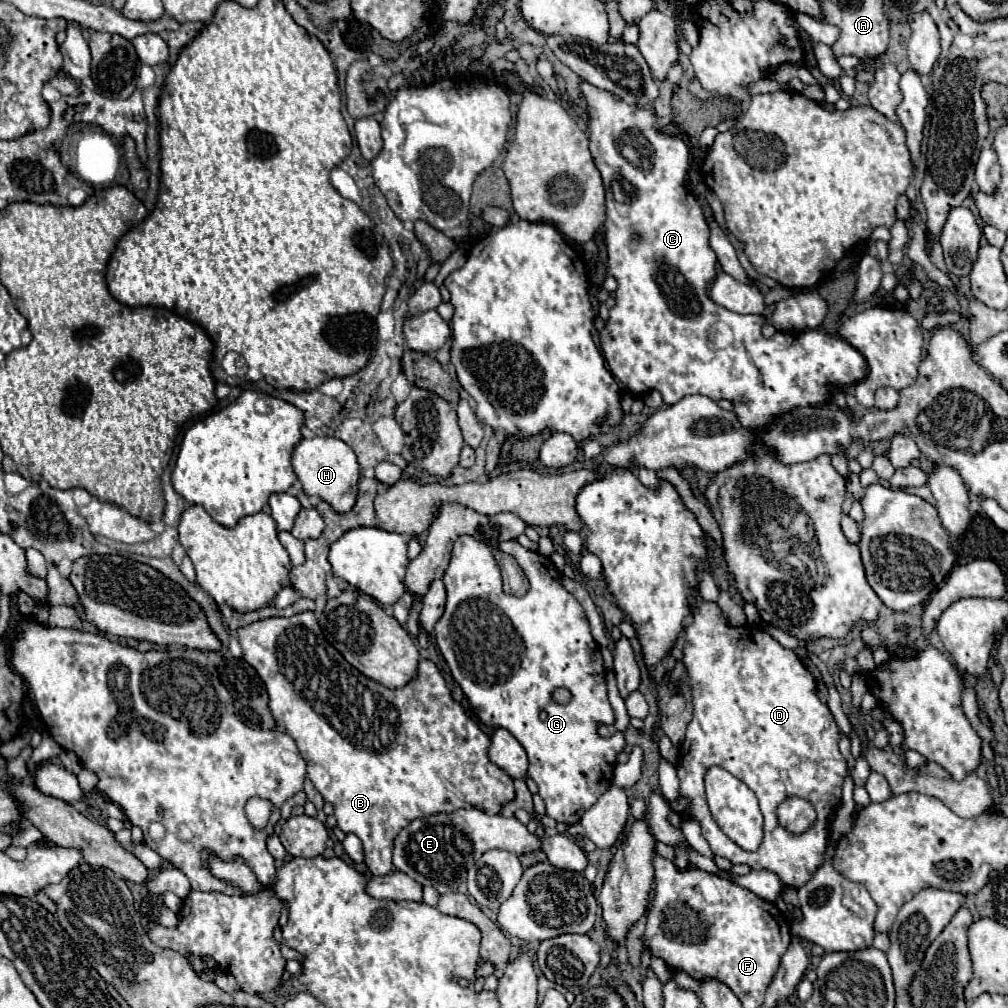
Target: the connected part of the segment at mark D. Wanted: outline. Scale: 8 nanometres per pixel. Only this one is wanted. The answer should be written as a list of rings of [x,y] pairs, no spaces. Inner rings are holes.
[[[702,602],[696,612],[692,624],[686,628],[684,636],[684,666],[690,676],[690,688],[694,698],[694,716],[688,724],[686,738],[680,744],[680,762],[678,762],[678,778],[680,778],[680,794],[678,798],[690,800],[686,816],[696,820],[702,828],[702,836],[710,844],[716,856],[728,858],[732,864],[748,864],[752,870],[772,870],[780,876],[784,886],[800,888],[804,886],[812,874],[824,864],[824,852],[828,842],[828,826],[834,810],[842,798],[842,782],[846,778],[846,760],[838,750],[840,730],[826,702],[818,698],[814,676],[804,668],[798,656],[780,646],[768,632],[760,626],[732,626],[728,618],[720,610],[716,602]],[[720,766],[728,770],[732,776],[740,778],[758,798],[760,810],[764,814],[764,840],[758,850],[748,852],[734,844],[715,823],[705,794],[704,774],[708,768]],[[788,796],[808,800],[816,810],[814,826],[810,826],[802,834],[792,834],[780,826],[776,808]]]

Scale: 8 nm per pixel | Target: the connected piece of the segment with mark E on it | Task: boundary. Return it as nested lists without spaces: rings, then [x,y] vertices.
[[[470,806],[470,808],[460,808],[456,812],[450,812],[450,814],[432,814],[426,818],[412,820],[406,828],[402,828],[402,832],[394,840],[392,864],[396,866],[396,870],[414,878],[418,884],[432,886],[440,894],[454,892],[458,884],[464,884],[468,868],[476,860],[480,860],[480,856],[486,850],[492,850],[492,848],[508,850],[518,856],[540,848],[542,852],[546,852],[550,864],[562,870],[570,870],[570,872],[584,872],[584,868],[588,866],[588,858],[584,850],[564,834],[538,840],[516,818],[504,818],[500,814],[494,814],[494,816],[478,814],[478,812],[482,810]]]

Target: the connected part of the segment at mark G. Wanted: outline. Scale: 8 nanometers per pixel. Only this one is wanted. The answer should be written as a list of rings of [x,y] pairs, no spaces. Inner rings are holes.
[[[460,536],[454,542],[452,558],[444,574],[448,602],[442,618],[434,626],[436,642],[454,680],[478,712],[478,718],[486,726],[502,726],[510,730],[526,748],[530,760],[528,776],[538,784],[538,794],[546,804],[546,814],[556,822],[576,824],[612,784],[616,756],[624,748],[624,734],[616,732],[612,738],[598,736],[598,724],[614,724],[614,712],[606,694],[602,654],[590,634],[584,608],[562,586],[556,568],[546,556],[526,550],[516,540],[502,542],[502,550],[512,554],[522,566],[530,580],[530,590],[524,596],[506,594],[490,548],[472,536]],[[556,688],[566,688],[572,698],[566,704],[554,702],[552,692]]]

